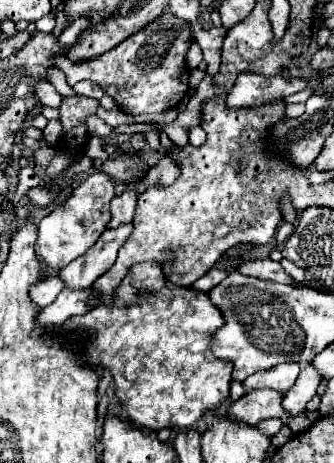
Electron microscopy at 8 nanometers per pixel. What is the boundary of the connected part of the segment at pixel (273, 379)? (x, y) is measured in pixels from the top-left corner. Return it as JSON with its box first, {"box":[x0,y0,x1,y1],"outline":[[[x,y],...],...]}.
{"box":[244,364,300,392],"outline":[[[276,364],[274,368],[270,368],[270,372],[258,372],[246,378],[244,388],[246,392],[256,388],[274,388],[278,392],[288,392],[296,382],[298,372],[300,372],[298,364]]]}

